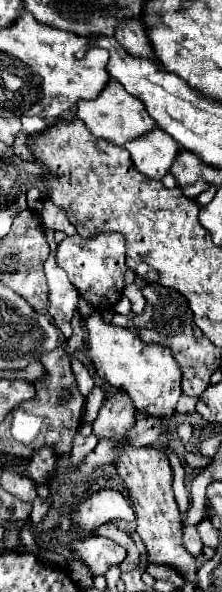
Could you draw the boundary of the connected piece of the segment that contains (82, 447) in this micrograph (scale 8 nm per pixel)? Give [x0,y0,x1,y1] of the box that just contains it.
[70,432,98,465]

